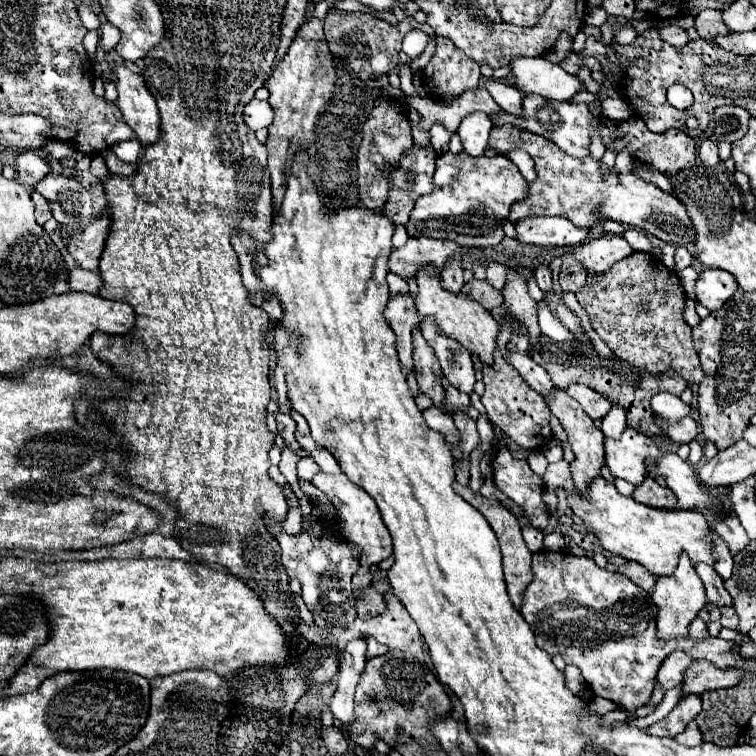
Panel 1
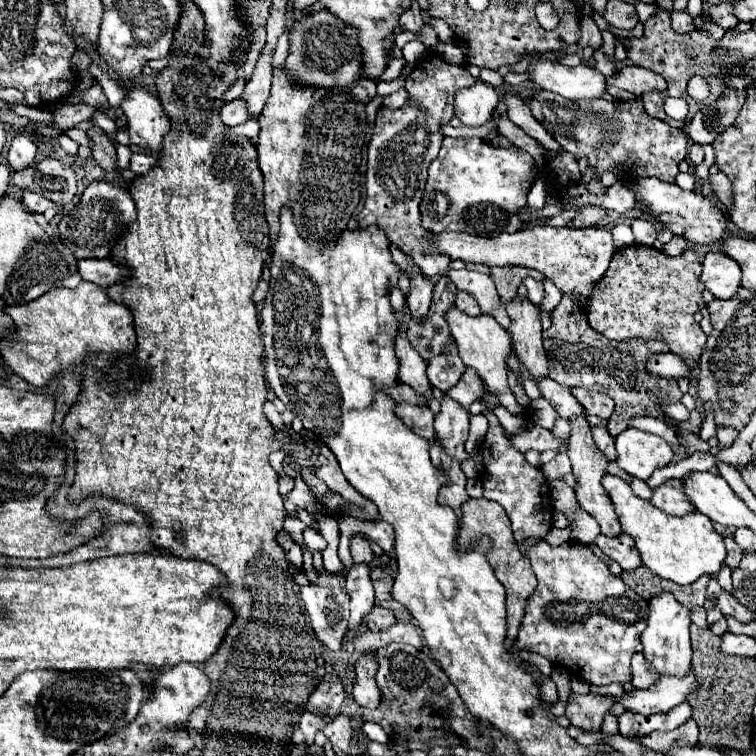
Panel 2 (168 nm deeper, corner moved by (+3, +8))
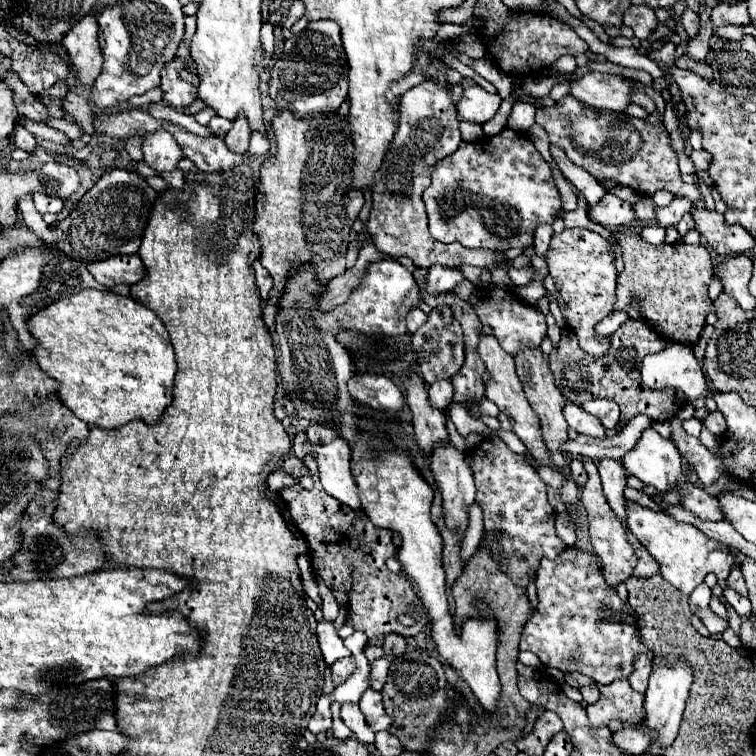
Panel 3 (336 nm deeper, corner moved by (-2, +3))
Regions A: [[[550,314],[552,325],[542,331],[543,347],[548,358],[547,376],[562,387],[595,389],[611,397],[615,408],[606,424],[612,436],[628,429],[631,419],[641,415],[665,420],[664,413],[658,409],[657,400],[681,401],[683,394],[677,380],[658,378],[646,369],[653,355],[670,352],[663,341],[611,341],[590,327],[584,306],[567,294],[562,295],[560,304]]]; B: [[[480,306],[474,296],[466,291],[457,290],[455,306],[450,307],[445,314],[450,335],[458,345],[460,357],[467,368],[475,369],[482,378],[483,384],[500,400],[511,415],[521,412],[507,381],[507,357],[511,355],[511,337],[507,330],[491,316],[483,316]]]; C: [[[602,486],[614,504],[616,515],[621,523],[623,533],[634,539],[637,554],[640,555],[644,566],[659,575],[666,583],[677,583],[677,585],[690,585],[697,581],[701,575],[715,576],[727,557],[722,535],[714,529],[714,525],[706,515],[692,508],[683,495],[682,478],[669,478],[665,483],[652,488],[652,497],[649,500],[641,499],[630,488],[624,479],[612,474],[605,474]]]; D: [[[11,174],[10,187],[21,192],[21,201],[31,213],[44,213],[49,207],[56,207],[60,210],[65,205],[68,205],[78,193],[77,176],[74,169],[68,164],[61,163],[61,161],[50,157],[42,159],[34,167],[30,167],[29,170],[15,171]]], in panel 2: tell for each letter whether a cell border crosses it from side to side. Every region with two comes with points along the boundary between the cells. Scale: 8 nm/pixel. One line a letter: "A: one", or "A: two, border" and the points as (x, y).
A: one
B: two, border (454, 306), (470, 315), (481, 315)
C: two, border (648, 500), (660, 510), (670, 514), (680, 515), (695, 510)
D: two, border (21, 192), (28, 189), (38, 192), (56, 206)

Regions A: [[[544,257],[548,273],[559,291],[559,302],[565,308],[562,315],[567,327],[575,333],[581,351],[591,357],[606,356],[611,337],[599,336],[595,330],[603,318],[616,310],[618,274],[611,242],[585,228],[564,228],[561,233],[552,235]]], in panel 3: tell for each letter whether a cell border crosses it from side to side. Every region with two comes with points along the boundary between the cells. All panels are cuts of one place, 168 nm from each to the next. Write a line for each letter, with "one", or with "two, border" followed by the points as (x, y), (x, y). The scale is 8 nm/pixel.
A: one

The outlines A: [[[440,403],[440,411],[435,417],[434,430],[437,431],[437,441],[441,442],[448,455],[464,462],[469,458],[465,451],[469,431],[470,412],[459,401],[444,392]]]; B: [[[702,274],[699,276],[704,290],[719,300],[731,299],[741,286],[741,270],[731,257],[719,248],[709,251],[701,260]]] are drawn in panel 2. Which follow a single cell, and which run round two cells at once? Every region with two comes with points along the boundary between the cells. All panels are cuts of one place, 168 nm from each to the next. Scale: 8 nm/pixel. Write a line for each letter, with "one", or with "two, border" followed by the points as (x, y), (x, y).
A: one
B: one

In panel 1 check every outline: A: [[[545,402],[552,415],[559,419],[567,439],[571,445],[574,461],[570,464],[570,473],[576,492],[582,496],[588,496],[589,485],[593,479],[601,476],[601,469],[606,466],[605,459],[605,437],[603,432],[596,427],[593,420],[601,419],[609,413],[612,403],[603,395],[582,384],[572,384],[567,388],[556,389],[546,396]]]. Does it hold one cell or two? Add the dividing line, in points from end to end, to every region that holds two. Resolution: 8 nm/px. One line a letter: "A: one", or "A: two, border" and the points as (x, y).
A: two, border (565, 388), (566, 392), (592, 420)

